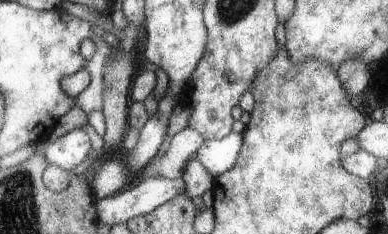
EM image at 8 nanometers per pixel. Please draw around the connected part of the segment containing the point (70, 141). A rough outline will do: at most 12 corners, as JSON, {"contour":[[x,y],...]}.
{"contour":[[82,128],[46,140],[42,156],[66,172],[90,152]]}

